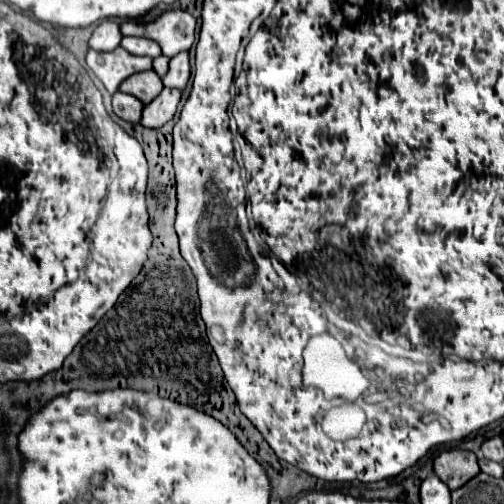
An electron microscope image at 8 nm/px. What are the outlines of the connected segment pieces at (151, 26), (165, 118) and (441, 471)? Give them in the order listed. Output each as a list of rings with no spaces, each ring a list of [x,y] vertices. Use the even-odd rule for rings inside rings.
[[[174,9],[162,13],[162,17],[152,23],[124,21],[120,25],[120,31],[122,35],[152,39],[160,45],[162,55],[174,57],[180,51],[188,51],[192,47],[194,27],[196,27],[196,19],[190,13],[182,9]]]
[[[164,89],[152,103],[148,103],[142,109],[140,125],[146,129],[158,129],[158,127],[166,125],[174,117],[178,101],[180,101],[178,89]]]
[[[450,449],[442,451],[434,459],[434,473],[450,487],[458,489],[464,483],[470,481],[476,473],[480,473],[480,467],[476,463],[476,455],[472,451],[460,451],[460,449]]]

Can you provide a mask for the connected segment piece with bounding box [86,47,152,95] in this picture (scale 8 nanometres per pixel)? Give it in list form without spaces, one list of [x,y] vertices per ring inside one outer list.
[[[122,47],[100,53],[90,49],[86,53],[86,65],[94,71],[94,75],[104,83],[106,91],[112,95],[118,91],[120,83],[140,71],[150,71],[152,69],[152,59],[150,57],[136,57]]]

